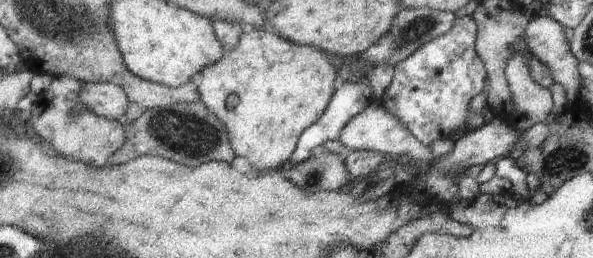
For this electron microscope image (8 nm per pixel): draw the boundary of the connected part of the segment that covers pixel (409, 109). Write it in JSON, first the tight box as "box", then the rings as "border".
{"box":[378,16,488,145],"border":[[[471,16],[457,18],[452,31],[420,46],[408,58],[395,66],[395,74],[390,87],[378,98],[381,108],[392,114],[421,144],[432,145],[441,138],[455,139],[468,131],[484,125],[485,117],[480,111],[469,109],[471,101],[488,87],[487,71],[476,51],[477,27]]]}

